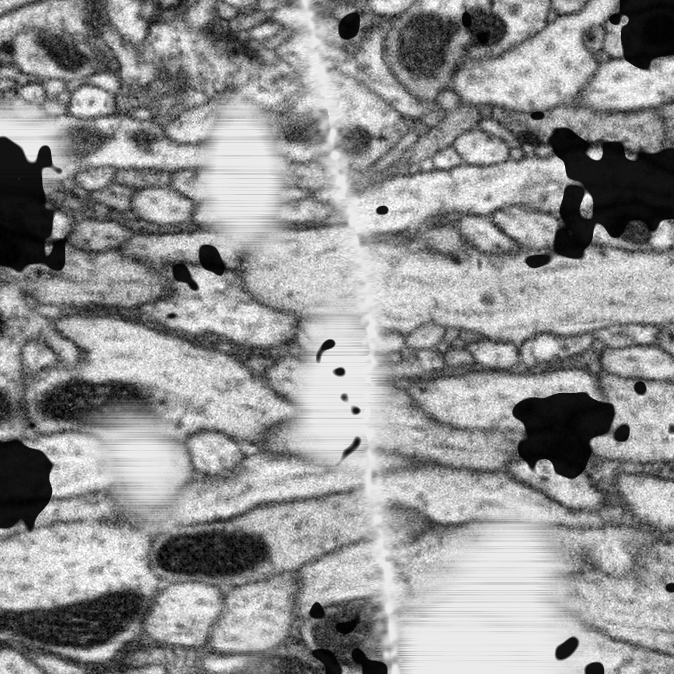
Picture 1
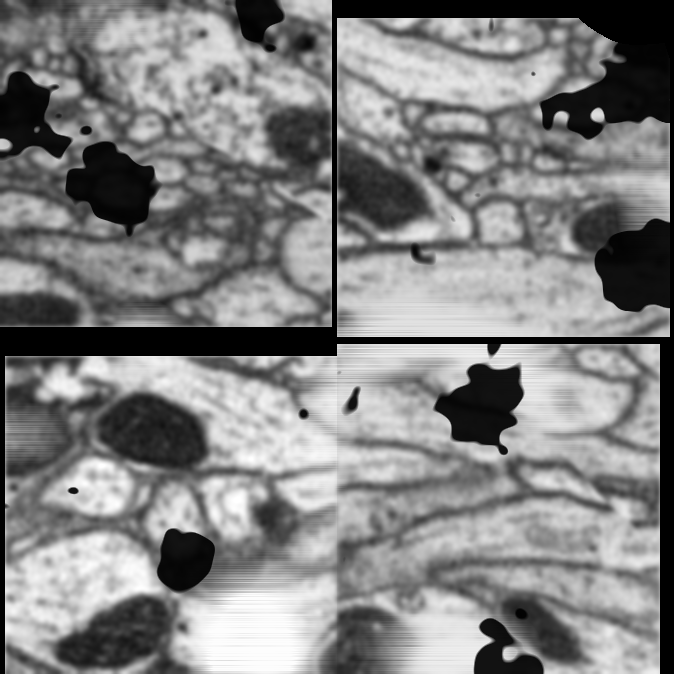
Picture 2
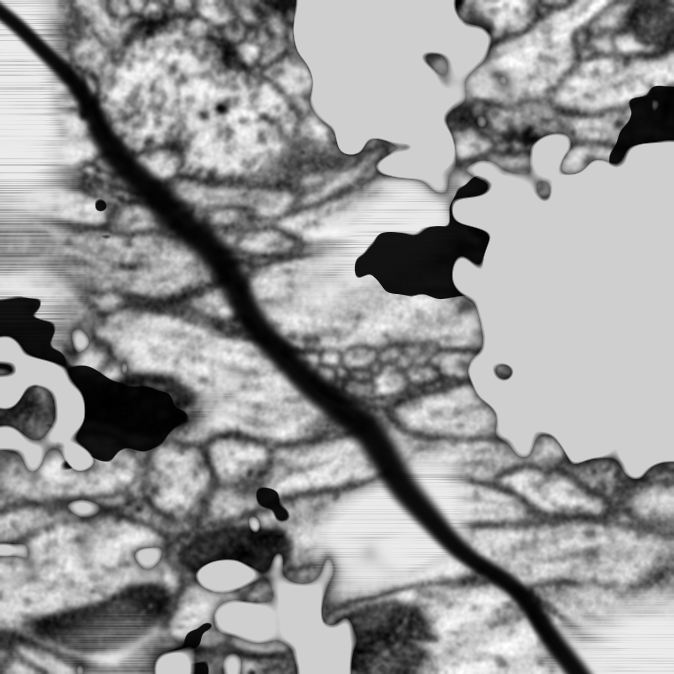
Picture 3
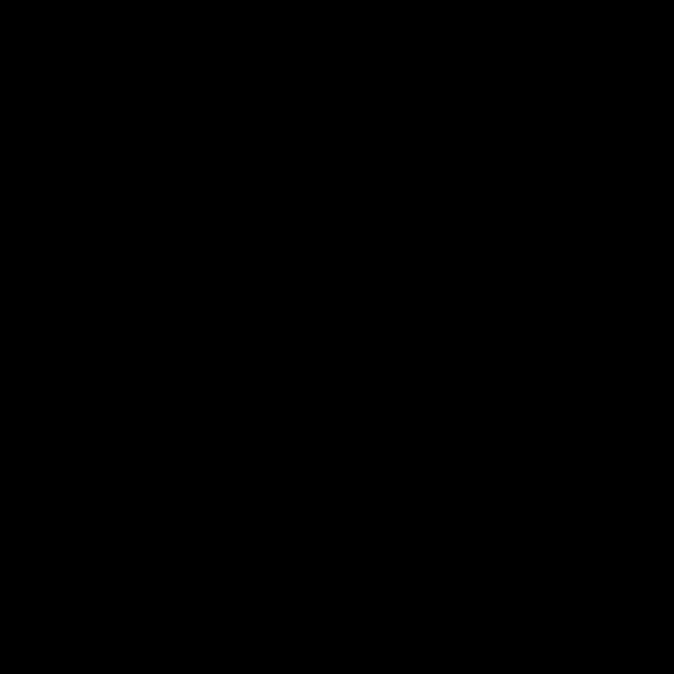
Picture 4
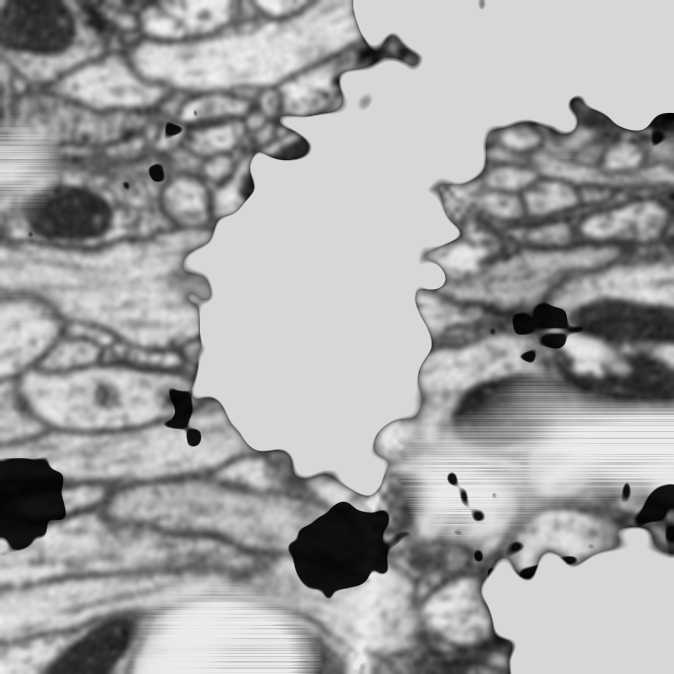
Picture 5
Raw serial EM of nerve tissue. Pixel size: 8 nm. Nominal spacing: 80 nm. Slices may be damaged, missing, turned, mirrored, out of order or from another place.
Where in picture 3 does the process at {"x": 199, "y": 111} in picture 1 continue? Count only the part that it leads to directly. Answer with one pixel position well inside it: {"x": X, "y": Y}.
{"x": 158, "y": 166}

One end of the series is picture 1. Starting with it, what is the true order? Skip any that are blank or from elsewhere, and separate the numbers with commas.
1, 3, 2, 5

